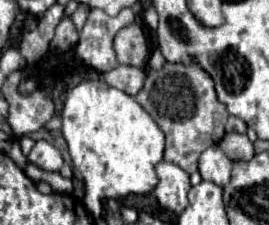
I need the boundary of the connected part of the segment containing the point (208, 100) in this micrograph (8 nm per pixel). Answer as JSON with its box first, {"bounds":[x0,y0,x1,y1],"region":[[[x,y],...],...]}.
{"bounds":[136,62,228,172],"region":[[[164,62],[160,70],[148,70],[142,90],[136,94],[136,102],[154,118],[154,122],[166,134],[164,160],[178,164],[184,172],[198,170],[198,158],[224,136],[228,118],[226,106],[216,98],[214,80],[196,64]]]}

